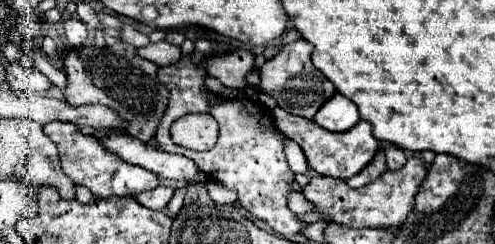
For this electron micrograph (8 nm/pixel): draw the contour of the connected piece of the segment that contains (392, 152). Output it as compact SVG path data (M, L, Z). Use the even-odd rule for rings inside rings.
M394 145L386 147L386 163L388 163L388 169L390 171L396 171L396 169L404 167L404 163L406 163L404 151L398 149L398 147L394 147Z

